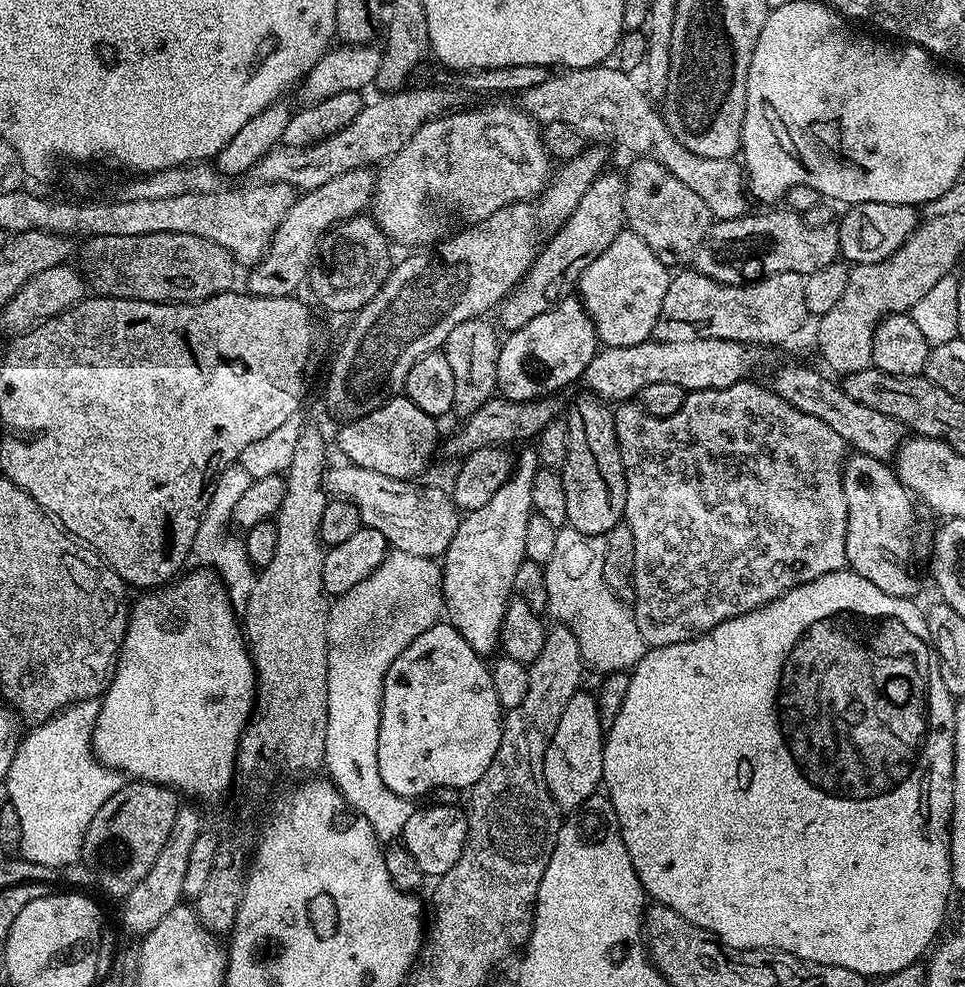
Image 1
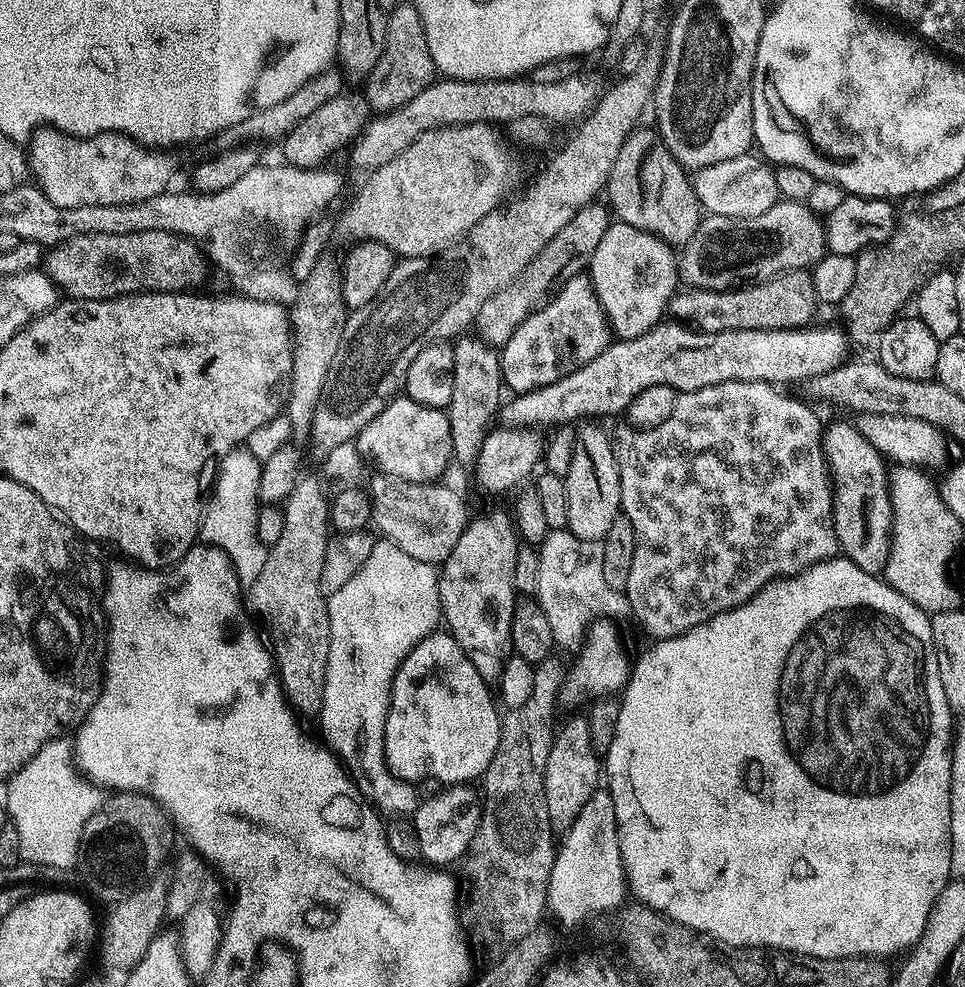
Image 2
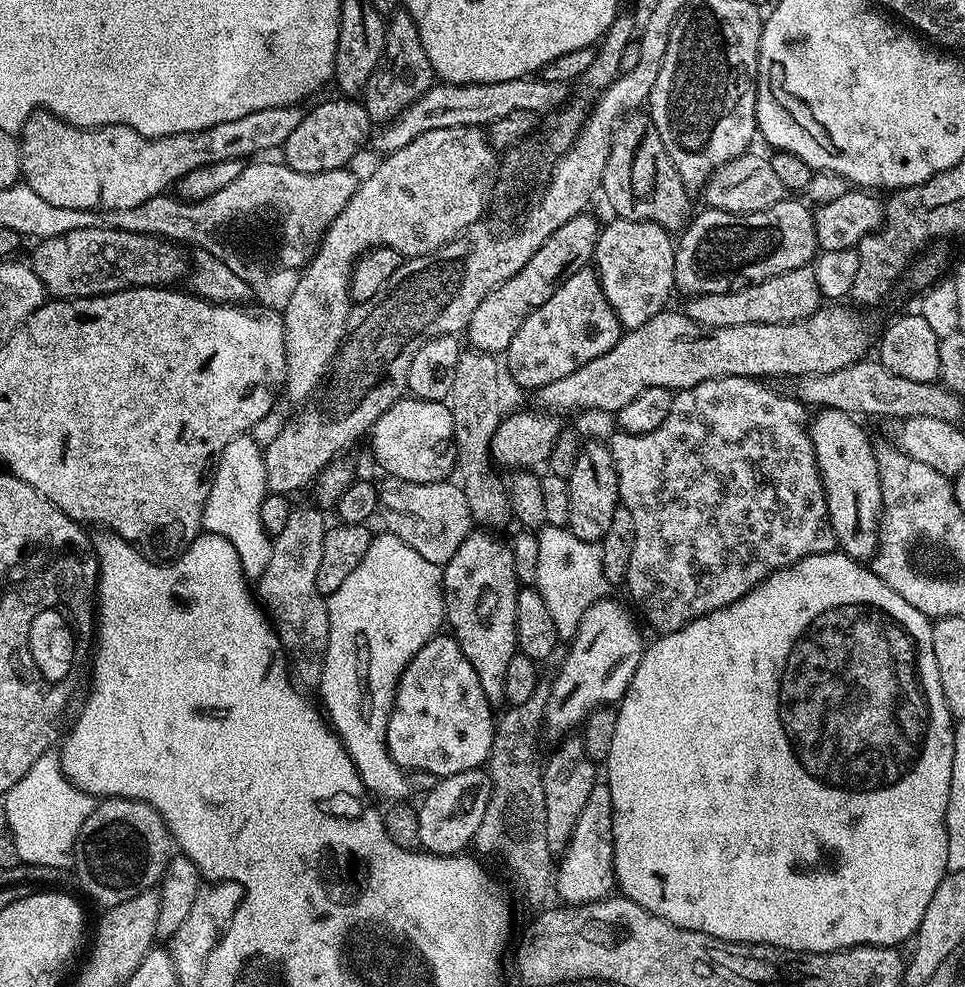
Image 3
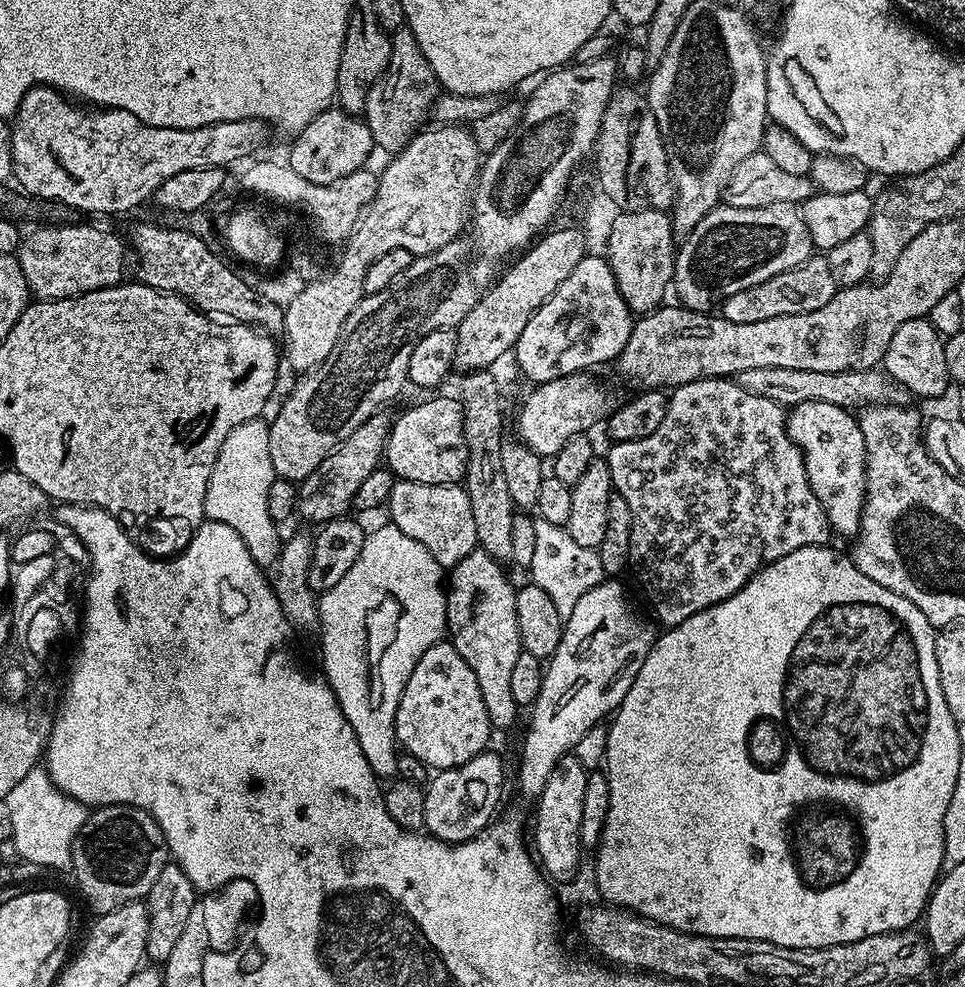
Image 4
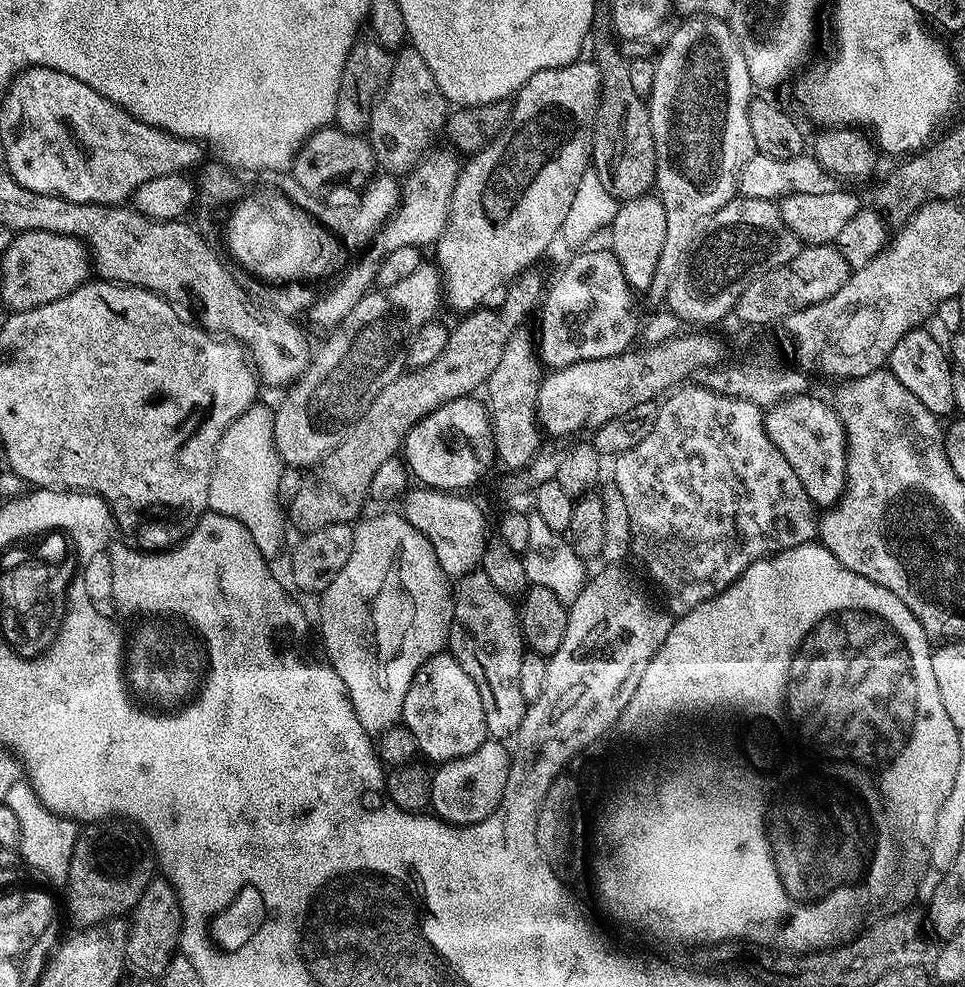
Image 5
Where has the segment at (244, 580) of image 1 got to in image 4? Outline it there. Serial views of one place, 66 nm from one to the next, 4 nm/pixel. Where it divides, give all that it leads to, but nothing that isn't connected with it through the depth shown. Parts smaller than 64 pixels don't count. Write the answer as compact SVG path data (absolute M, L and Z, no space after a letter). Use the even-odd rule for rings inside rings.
M260 418L247 420L226 434L226 442L222 442L222 450L218 450L218 458L206 486L204 515L207 519L224 522L230 530L238 530L242 542L246 542L246 550L250 550L250 558L254 558L257 566L268 570L280 557L282 535L276 529L279 528L277 521L272 520L266 510L270 486L278 477L270 462L268 424L262 421Z

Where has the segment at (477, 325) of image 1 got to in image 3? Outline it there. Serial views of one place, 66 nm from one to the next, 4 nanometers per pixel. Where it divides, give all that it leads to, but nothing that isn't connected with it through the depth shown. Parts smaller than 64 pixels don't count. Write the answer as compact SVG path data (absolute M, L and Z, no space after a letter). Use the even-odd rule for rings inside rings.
M461 351L458 358L458 370L454 370L454 386L450 397L458 457L458 476L460 472L461 478L459 477L459 479L462 481L462 487L468 499L473 521L488 530L496 530L499 524L504 524L507 520L509 522L513 519L509 489L504 484L500 485L496 481L495 474L492 473L494 471L491 457L492 439L502 419L502 411L500 412L500 372L502 376L502 368L501 365L500 368L496 365L496 360L497 357L491 352Z

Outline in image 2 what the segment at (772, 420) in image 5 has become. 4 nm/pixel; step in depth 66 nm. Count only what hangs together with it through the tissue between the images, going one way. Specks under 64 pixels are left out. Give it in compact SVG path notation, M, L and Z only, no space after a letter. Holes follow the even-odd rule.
M850 422L827 425L826 458L834 481L832 520L840 543L839 551L862 570L873 574L883 573L892 554L893 512L889 465Z

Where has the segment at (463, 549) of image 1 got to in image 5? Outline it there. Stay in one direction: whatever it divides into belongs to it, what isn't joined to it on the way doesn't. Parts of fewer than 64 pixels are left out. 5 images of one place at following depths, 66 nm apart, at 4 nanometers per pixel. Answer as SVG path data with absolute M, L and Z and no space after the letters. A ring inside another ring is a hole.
M473 570L459 577L454 584L452 601L454 614L448 635L450 655L466 674L470 674L470 678L474 678L474 686L478 686L489 737L507 741L507 736L508 739L515 737L522 726L529 705L518 687L518 669L522 666L525 649L522 647L517 605L500 593L483 570Z

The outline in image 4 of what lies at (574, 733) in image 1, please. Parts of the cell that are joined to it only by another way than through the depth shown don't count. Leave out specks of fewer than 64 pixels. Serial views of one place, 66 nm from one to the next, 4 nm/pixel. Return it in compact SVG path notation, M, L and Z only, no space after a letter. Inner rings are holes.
M575 754L564 756L554 766L554 770L550 770L550 778L546 778L546 786L542 790L540 799L535 801L536 848L534 844L534 852L538 857L538 864L542 869L543 875L547 877L549 881L555 882L555 880L557 880L560 884L568 884L575 878L576 871L580 868L580 852L582 853L582 845L580 842L582 802L586 795L586 778L588 774L589 769L584 768L582 762L578 762L578 758Z

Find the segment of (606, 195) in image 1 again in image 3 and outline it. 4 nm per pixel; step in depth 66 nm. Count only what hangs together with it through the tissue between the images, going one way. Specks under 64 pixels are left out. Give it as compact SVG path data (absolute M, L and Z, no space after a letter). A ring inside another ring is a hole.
M588 215L570 218L566 226L554 230L554 234L546 238L542 250L538 250L538 254L534 254L534 258L530 258L530 262L526 262L526 266L522 266L518 274L514 274L514 278L502 282L502 286L490 290L490 294L486 294L482 302L478 302L478 310L474 310L466 329L466 337L472 343L469 345L475 351L507 353L514 334L518 334L528 313L545 304L555 294L558 285L566 282L566 278L578 274L578 270L593 263L602 224Z

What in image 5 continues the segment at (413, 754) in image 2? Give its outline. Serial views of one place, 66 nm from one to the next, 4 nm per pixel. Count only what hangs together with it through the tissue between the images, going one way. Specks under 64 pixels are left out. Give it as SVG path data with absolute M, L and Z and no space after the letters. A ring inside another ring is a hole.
M447 651L429 658L414 674L414 682L410 682L410 690L406 690L402 724L414 736L419 755L429 756L435 762L474 754L474 750L489 739L478 686L474 686L474 678L470 678L470 674L466 674L466 670L462 670L459 662Z

